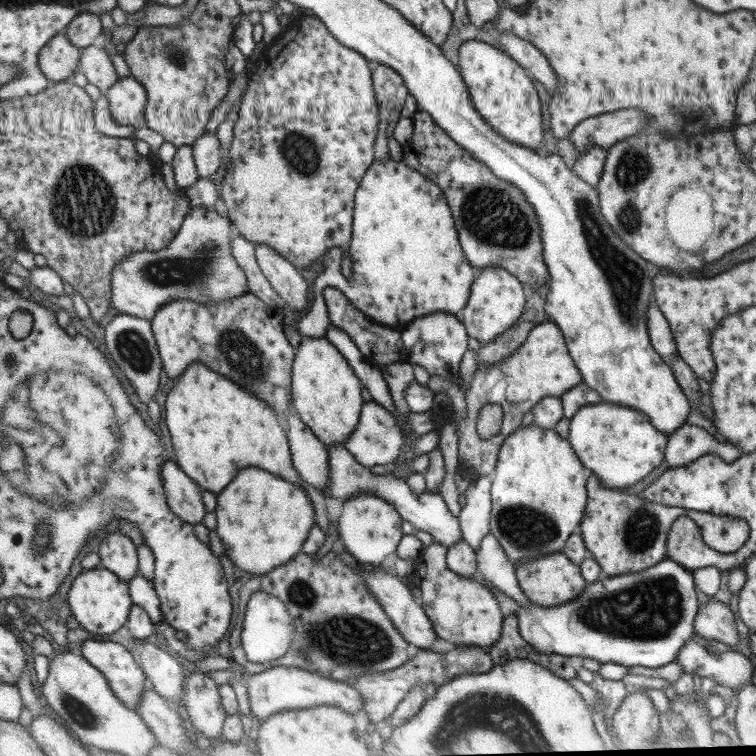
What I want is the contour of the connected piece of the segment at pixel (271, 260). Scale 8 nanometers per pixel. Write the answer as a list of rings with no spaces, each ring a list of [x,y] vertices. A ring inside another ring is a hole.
[[[257,244],[256,257],[264,275],[286,300],[286,304],[301,311],[310,308],[309,288],[311,286],[303,278],[301,268],[266,244]]]

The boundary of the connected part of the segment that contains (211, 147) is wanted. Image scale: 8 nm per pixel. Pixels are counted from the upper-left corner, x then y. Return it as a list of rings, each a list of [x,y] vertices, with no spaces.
[[[205,133],[192,145],[200,178],[211,178],[221,168],[221,142],[216,135]]]

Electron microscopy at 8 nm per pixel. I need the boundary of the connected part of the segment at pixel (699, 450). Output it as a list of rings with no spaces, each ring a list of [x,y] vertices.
[[[684,424],[669,436],[665,459],[668,468],[689,464],[704,454],[716,454],[725,461],[735,460],[742,455],[738,446],[719,444],[713,435],[695,425]]]

